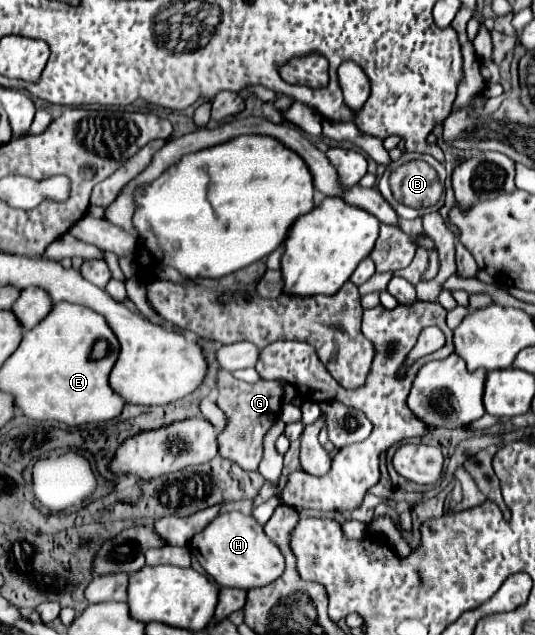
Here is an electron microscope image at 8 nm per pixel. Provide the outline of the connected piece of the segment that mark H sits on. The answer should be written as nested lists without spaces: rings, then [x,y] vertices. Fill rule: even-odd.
[[[228,511],[214,517],[214,521],[210,521],[210,525],[190,541],[190,551],[220,587],[238,587],[248,591],[268,585],[284,571],[280,549],[264,535],[262,525],[252,515],[242,515],[240,511]]]

